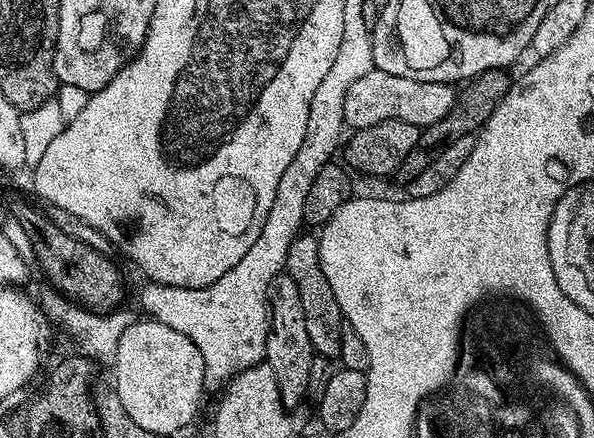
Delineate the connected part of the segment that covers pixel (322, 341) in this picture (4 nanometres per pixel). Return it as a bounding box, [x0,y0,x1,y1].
[284,232,341,359]

